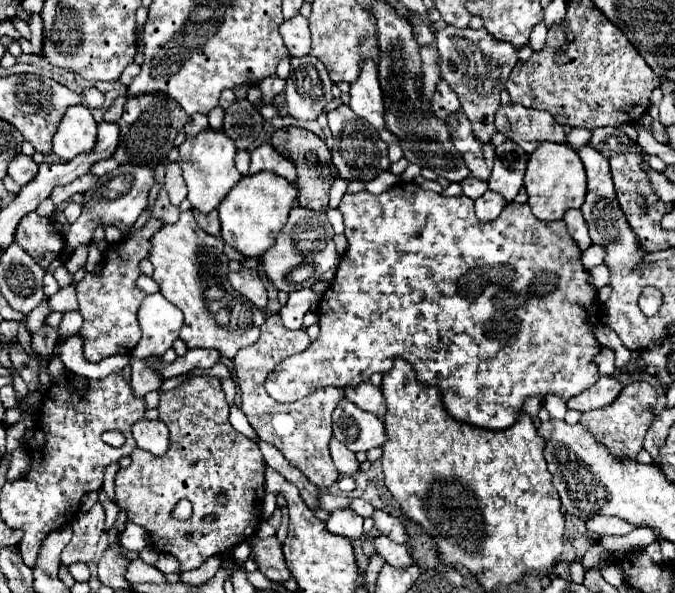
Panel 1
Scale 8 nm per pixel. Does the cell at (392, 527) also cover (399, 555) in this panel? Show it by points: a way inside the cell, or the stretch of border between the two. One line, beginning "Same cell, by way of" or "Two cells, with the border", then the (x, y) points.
Two cells, with the border (382, 534), (386, 535), (389, 539), (391, 539), (391, 541), (394, 541), (395, 543), (405, 544), (410, 542)

